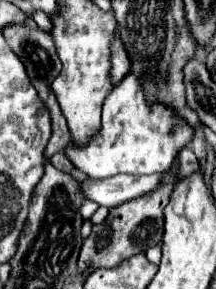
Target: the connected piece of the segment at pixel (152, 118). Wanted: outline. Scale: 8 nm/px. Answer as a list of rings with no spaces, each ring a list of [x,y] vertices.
[[[130,72],[110,92],[108,100],[104,102],[102,130],[88,142],[88,146],[84,146],[84,148],[68,146],[66,148],[66,156],[72,160],[72,164],[78,170],[86,172],[88,176],[96,176],[96,178],[108,178],[108,176],[116,176],[116,174],[156,174],[156,172],[168,170],[174,164],[174,158],[178,156],[178,152],[190,144],[190,140],[194,138],[194,128],[184,118],[180,118],[180,114],[176,114],[176,110],[172,106],[160,102],[156,98],[158,94],[154,94],[154,104],[150,104],[144,82],[146,82],[144,76]]]

